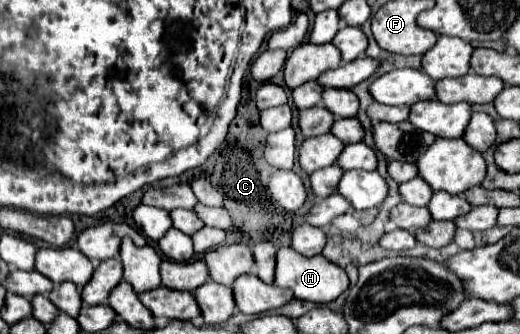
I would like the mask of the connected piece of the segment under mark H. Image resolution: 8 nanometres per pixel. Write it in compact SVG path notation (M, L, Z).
M280 248L278 254L276 254L274 286L290 288L294 292L294 298L310 300L310 302L316 302L316 304L328 304L328 302L336 300L348 288L348 276L340 266L328 262L324 256L306 258L292 248Z

